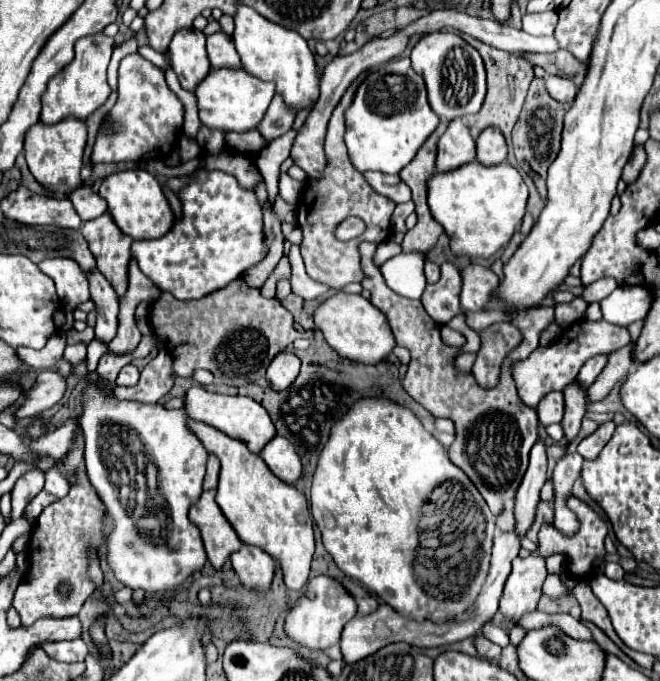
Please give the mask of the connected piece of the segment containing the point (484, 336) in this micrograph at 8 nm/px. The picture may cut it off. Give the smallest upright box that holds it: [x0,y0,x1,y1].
[472,323,520,387]

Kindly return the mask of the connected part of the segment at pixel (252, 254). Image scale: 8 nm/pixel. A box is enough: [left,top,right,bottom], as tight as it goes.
[132,171,266,301]

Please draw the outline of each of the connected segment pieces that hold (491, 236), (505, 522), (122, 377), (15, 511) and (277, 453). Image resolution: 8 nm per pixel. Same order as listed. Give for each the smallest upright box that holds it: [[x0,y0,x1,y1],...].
[[428,161,528,259],[496,508,515,532],[116,365,140,385],[12,471,44,519],[260,435,302,485]]

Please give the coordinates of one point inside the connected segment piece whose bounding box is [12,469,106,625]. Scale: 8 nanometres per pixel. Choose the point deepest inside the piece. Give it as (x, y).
(59, 543)

